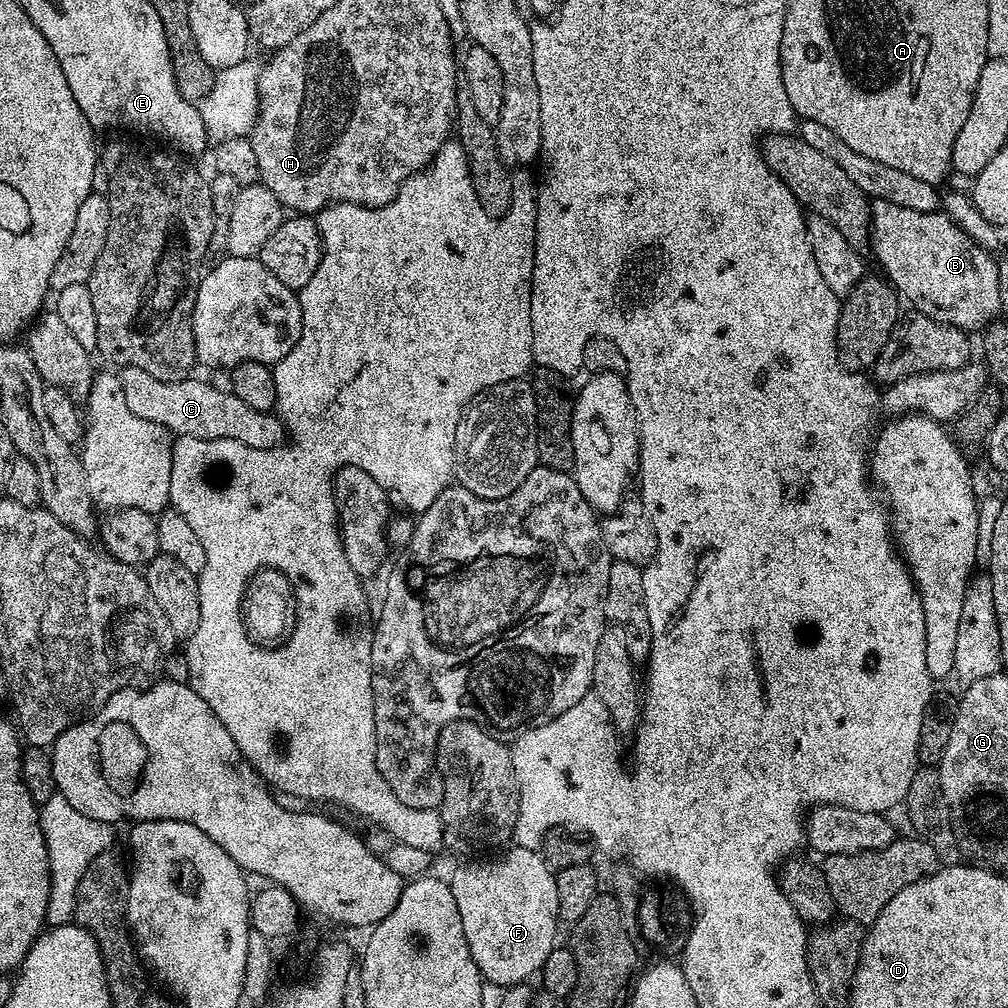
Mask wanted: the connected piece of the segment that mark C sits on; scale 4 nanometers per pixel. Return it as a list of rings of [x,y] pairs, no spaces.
[[[120,368],[118,379],[122,386],[122,394],[126,398],[126,406],[130,406],[130,410],[134,410],[138,418],[146,418],[146,422],[160,424],[176,436],[193,436],[203,440],[226,438],[237,440],[251,448],[278,448],[285,443],[286,429],[279,415],[272,412],[259,412],[246,406],[246,402],[242,402],[242,398],[238,398],[231,390],[224,389],[223,392],[220,388],[211,388],[206,381],[196,380],[197,378],[162,382],[158,378],[153,378],[151,374],[146,374],[146,370],[137,368]]]

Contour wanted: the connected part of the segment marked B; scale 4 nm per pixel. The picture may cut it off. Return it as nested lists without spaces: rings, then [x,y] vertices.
[[[872,200],[870,204],[872,210],[872,223],[870,225],[870,252],[876,255],[876,260],[880,263],[879,271],[883,273],[889,284],[896,289],[897,293],[905,301],[913,304],[915,311],[922,316],[929,316],[931,320],[937,320],[943,324],[953,324],[955,328],[963,328],[965,332],[975,333],[975,328],[984,330],[993,323],[995,316],[1001,315],[1000,310],[1000,266],[997,257],[992,257],[993,253],[987,248],[981,248],[979,244],[972,243],[972,240],[940,210],[934,212],[923,212],[922,210],[906,210],[906,206],[894,206],[890,202]]]

